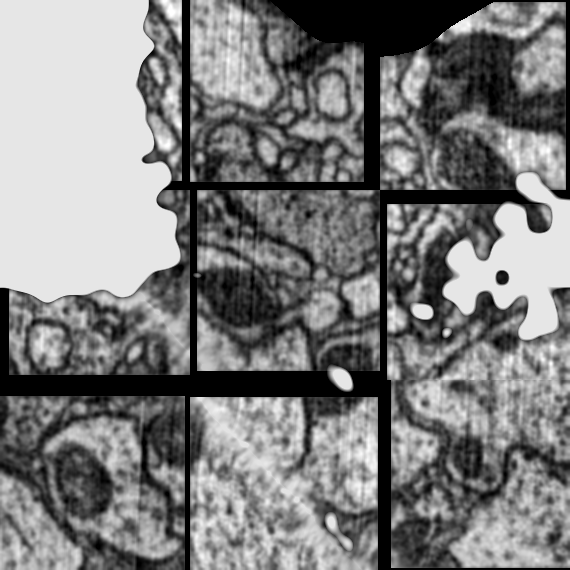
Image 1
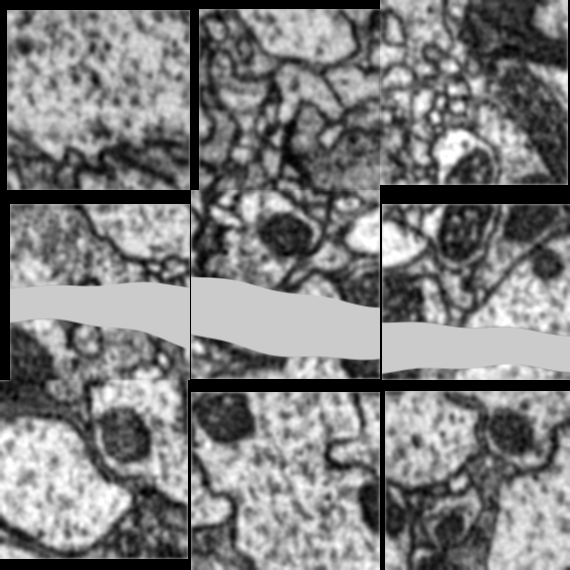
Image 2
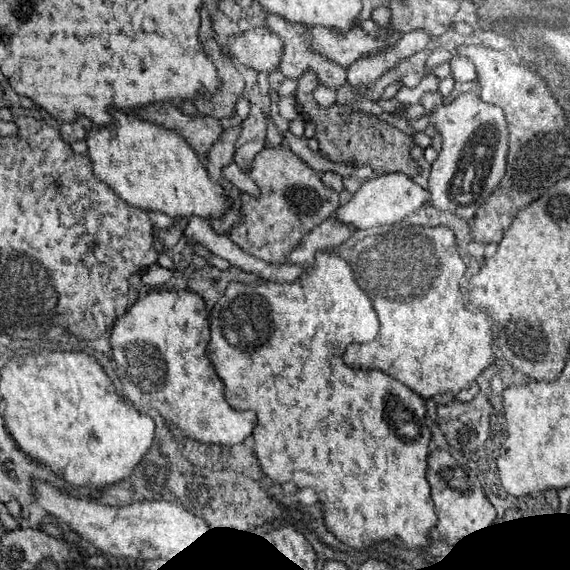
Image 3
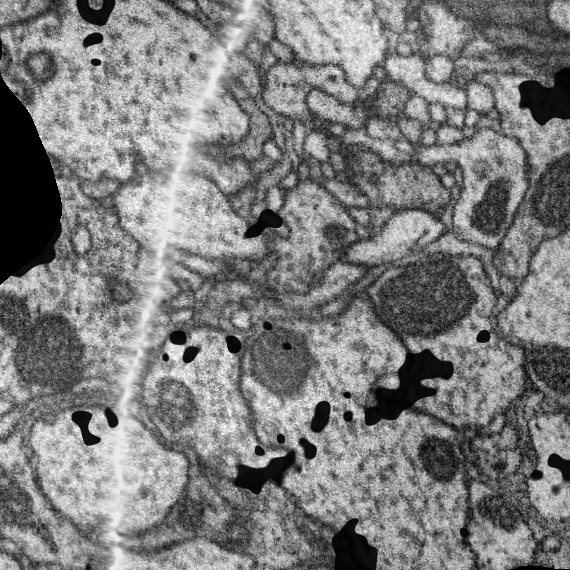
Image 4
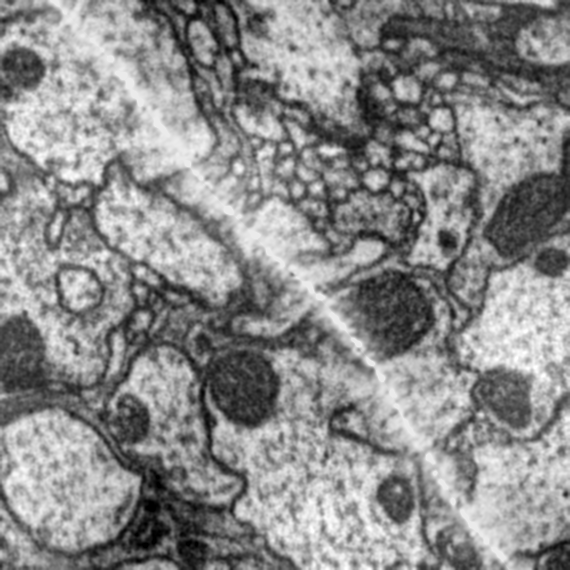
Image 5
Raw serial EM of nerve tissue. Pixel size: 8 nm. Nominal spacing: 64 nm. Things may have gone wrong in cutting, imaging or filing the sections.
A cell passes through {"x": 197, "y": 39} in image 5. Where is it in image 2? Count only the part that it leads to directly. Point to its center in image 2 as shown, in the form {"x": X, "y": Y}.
{"x": 216, "y": 28}

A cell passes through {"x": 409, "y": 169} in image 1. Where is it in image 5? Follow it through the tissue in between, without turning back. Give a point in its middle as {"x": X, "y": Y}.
{"x": 518, "y": 154}

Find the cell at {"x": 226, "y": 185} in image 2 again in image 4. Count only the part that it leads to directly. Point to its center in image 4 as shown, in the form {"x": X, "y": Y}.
{"x": 241, "y": 203}

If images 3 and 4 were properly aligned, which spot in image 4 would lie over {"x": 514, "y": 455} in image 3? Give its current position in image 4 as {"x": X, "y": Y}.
{"x": 547, "y": 483}

